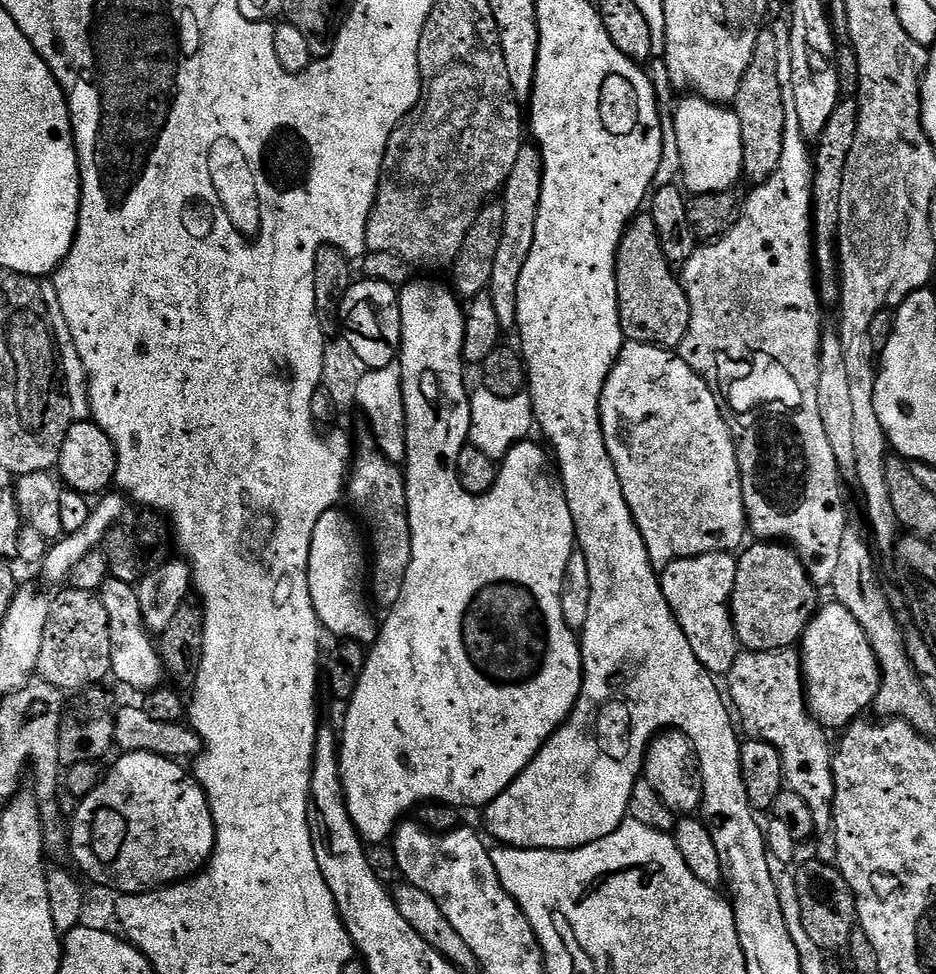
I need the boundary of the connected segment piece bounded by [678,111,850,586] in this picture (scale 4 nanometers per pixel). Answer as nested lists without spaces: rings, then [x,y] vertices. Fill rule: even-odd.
[[[789,111],[786,116],[786,139],[782,146],[782,158],[778,162],[778,170],[772,175],[770,179],[764,184],[757,184],[751,190],[752,197],[745,199],[742,204],[742,211],[740,214],[740,220],[733,226],[731,230],[725,235],[720,237],[719,240],[711,242],[704,242],[697,247],[696,253],[684,263],[682,266],[682,283],[686,294],[688,295],[688,301],[690,302],[690,326],[686,330],[686,338],[678,349],[678,355],[686,362],[686,366],[690,366],[692,369],[701,376],[703,380],[712,388],[712,391],[716,393],[719,402],[720,410],[724,414],[724,420],[730,426],[732,431],[732,437],[736,439],[736,457],[738,458],[740,466],[740,477],[742,478],[742,484],[744,486],[744,505],[747,508],[748,514],[748,527],[751,535],[760,537],[764,542],[783,542],[796,549],[796,553],[800,556],[800,561],[806,566],[806,570],[810,574],[810,578],[817,586],[831,585],[834,578],[834,570],[838,566],[838,549],[842,547],[842,534],[844,529],[848,527],[850,523],[850,517],[844,513],[844,500],[840,497],[840,484],[842,485],[842,477],[840,475],[840,467],[836,465],[836,459],[834,458],[834,450],[832,449],[834,441],[830,438],[826,438],[826,430],[822,426],[822,418],[818,415],[818,374],[820,373],[820,337],[822,335],[822,327],[820,328],[820,316],[819,312],[822,311],[822,305],[818,299],[818,284],[814,279],[814,245],[812,243],[812,177],[814,175],[814,156],[813,153],[808,153],[810,148],[809,141],[804,139],[804,136],[800,133],[800,127],[798,126],[798,114],[793,111]]]

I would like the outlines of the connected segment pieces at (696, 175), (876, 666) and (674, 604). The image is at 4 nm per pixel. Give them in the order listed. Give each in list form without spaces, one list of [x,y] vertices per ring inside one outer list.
[[[695,94],[685,95],[685,100],[676,108],[676,117],[670,124],[670,132],[676,135],[676,148],[680,151],[680,172],[684,175],[683,187],[687,189],[692,196],[701,196],[702,194],[714,194],[715,192],[727,192],[737,187],[736,183],[742,180],[744,176],[744,151],[742,150],[742,122],[738,122],[738,114],[731,108],[722,104],[711,104],[709,100],[703,100],[701,96]]]
[[[829,602],[825,608],[823,605],[810,622],[810,626],[806,626],[798,651],[804,673],[802,691],[808,701],[808,710],[825,729],[843,730],[852,721],[861,719],[867,713],[864,712],[867,708],[869,711],[875,705],[876,695],[880,689],[880,663],[876,661],[876,654],[866,638],[866,630],[858,626],[858,618],[854,618],[854,614],[846,610],[846,606],[835,602]]]
[[[715,552],[714,554],[702,554],[691,556],[670,562],[659,573],[662,594],[682,630],[686,634],[686,642],[690,642],[690,650],[702,662],[702,666],[713,677],[727,677],[735,658],[742,651],[740,639],[736,637],[736,623],[732,620],[732,595],[734,594],[734,582],[736,581],[737,557],[731,552]]]

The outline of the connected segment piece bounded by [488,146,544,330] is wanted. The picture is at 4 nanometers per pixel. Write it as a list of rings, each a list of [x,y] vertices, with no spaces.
[[[525,146],[520,149],[514,162],[514,170],[510,170],[508,181],[502,189],[504,205],[504,225],[502,226],[502,242],[498,246],[498,254],[494,258],[494,274],[488,284],[488,292],[492,295],[494,309],[497,310],[501,329],[512,330],[516,326],[518,310],[518,278],[522,278],[522,266],[526,266],[526,258],[530,258],[530,246],[534,246],[534,226],[538,222],[538,202],[542,182],[540,176],[544,172],[544,159],[540,157],[540,149]]]

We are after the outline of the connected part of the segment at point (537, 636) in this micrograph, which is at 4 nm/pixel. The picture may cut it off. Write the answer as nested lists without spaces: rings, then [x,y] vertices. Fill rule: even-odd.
[[[413,278],[409,280],[403,288],[399,289],[400,313],[402,314],[402,342],[400,343],[398,363],[400,365],[400,385],[402,386],[402,394],[404,395],[402,435],[404,438],[404,448],[406,449],[406,453],[408,452],[408,468],[406,464],[406,467],[403,469],[403,474],[404,485],[406,486],[406,498],[408,499],[408,517],[410,518],[412,561],[410,562],[410,570],[406,570],[406,582],[402,586],[402,598],[398,598],[396,605],[387,609],[385,616],[388,617],[382,620],[374,643],[367,649],[368,657],[366,658],[366,666],[362,670],[362,682],[358,682],[358,690],[354,690],[351,700],[347,701],[346,708],[348,708],[348,713],[344,716],[344,736],[342,732],[342,739],[338,744],[340,750],[340,781],[344,787],[344,800],[348,804],[348,813],[354,822],[356,833],[359,834],[360,839],[368,846],[380,844],[384,839],[385,843],[385,841],[395,833],[401,821],[405,819],[404,812],[410,811],[411,808],[416,810],[423,805],[427,805],[429,802],[435,802],[437,804],[447,804],[459,810],[465,810],[465,808],[477,808],[477,810],[480,810],[487,806],[491,800],[498,798],[498,794],[502,794],[502,790],[506,790],[506,786],[510,786],[510,782],[514,782],[514,778],[518,778],[522,774],[522,770],[526,770],[526,766],[539,754],[542,745],[568,720],[568,715],[572,713],[574,706],[578,702],[580,691],[582,690],[582,682],[584,681],[584,659],[580,653],[580,641],[577,633],[566,622],[566,618],[562,616],[562,586],[564,585],[564,575],[566,574],[566,562],[570,562],[570,554],[577,547],[576,527],[574,526],[574,518],[570,514],[570,506],[564,493],[564,485],[560,483],[560,477],[550,463],[549,453],[547,451],[544,453],[538,445],[532,444],[533,441],[531,439],[521,440],[520,443],[515,444],[514,447],[504,455],[504,459],[496,473],[496,484],[489,492],[481,492],[479,494],[467,492],[460,481],[458,458],[470,440],[472,430],[472,402],[470,399],[470,388],[464,385],[466,363],[463,350],[464,335],[466,334],[466,308],[465,305],[460,305],[460,303],[462,303],[461,297],[457,295],[449,285],[448,288],[444,284],[439,284],[436,280],[419,280],[419,278]]]

